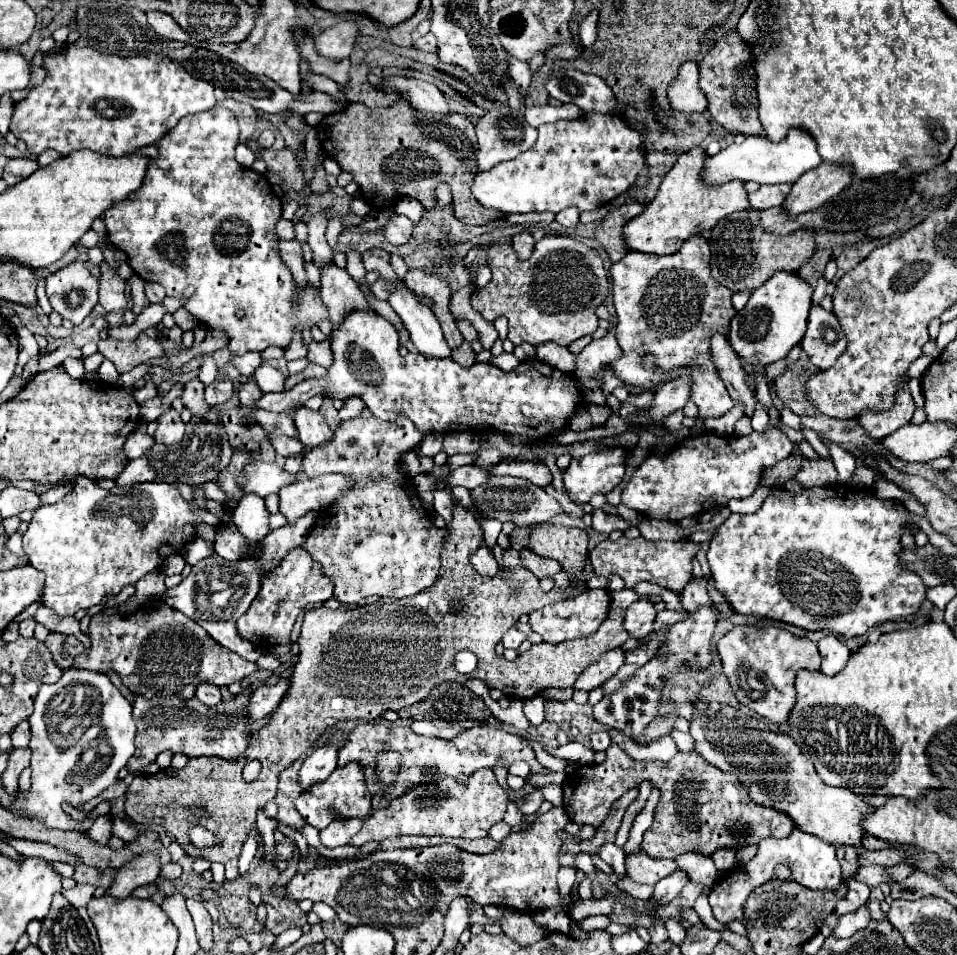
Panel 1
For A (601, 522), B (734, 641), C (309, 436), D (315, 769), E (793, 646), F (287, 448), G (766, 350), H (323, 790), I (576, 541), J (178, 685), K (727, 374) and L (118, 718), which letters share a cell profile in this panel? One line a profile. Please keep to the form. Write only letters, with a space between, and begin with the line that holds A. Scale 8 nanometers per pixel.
A
B E
C
D
F
G
H
I
J
K
L

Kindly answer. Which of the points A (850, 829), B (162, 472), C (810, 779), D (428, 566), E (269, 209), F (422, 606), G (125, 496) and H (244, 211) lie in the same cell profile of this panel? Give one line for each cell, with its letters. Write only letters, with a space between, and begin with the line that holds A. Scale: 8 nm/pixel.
A C
B
D
E H
F
G

